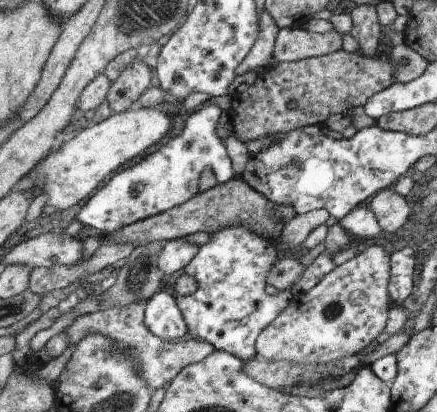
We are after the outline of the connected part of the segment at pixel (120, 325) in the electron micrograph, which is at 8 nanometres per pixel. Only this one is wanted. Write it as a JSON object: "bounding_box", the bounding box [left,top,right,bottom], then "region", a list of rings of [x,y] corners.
{"bounding_box":[64,299,215,390],"region":[[[140,299],[135,301],[133,305],[127,305],[127,307],[107,307],[107,309],[95,311],[95,313],[79,315],[71,325],[67,325],[64,329],[65,335],[67,335],[67,345],[73,347],[73,345],[78,345],[81,341],[94,338],[94,335],[99,333],[99,335],[127,347],[131,357],[135,357],[135,361],[139,363],[135,373],[139,373],[139,377],[143,377],[147,381],[147,385],[153,390],[167,385],[167,383],[170,383],[169,381],[173,381],[173,377],[181,369],[189,364],[203,361],[209,353],[213,353],[215,350],[211,343],[196,341],[193,337],[177,341],[162,341],[159,337],[151,334],[143,325],[145,308],[145,301]]]}

